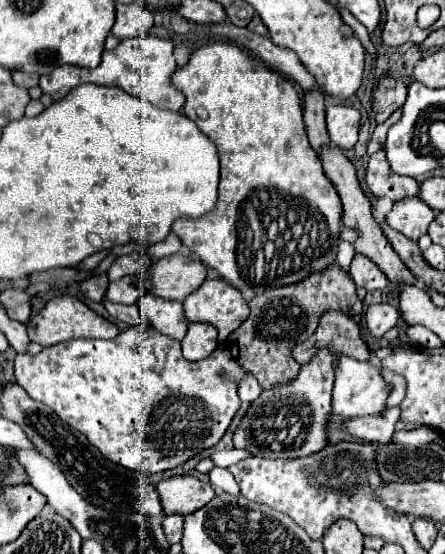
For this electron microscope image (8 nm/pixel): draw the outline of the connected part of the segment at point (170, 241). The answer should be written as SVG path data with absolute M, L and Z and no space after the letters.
M171 232L165 241L148 246L146 248L146 254L151 257L156 256L157 258L162 258L178 253L181 247L181 241L173 232Z

